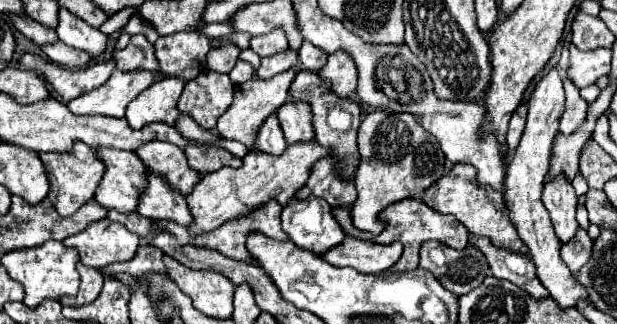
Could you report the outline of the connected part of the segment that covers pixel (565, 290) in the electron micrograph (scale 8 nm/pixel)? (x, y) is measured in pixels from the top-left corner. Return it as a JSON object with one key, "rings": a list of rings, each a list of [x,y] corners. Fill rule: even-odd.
{"rings":[[[556,70],[548,72],[534,88],[532,98],[528,102],[528,118],[522,140],[512,156],[512,162],[506,168],[504,176],[504,204],[510,212],[510,222],[518,230],[524,244],[530,248],[530,258],[536,266],[538,280],[550,292],[550,296],[562,308],[574,308],[576,302],[588,302],[586,288],[572,276],[568,266],[560,258],[560,242],[554,234],[548,210],[542,204],[542,186],[548,174],[550,156],[552,156],[552,140],[558,132],[558,120],[564,112],[564,88],[562,78]]]}

